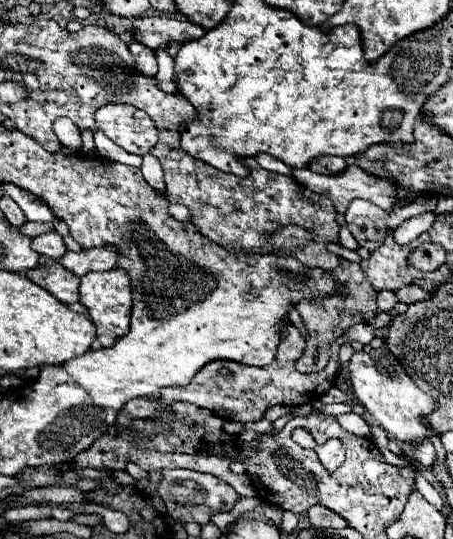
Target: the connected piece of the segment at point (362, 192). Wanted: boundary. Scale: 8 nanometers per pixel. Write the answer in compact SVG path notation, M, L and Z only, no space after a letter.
M348 165L340 175L320 175L320 173L314 173L310 169L292 169L292 177L300 185L304 185L308 189L312 189L316 193L328 195L332 199L332 203L334 203L334 207L336 207L338 213L344 213L348 209L350 201L356 199L356 197L358 199L366 199L366 201L378 205L380 209L388 211L398 197L406 195L406 191L396 191L396 187L392 187L392 183L388 183L386 179L376 179L376 177L368 175L366 171L360 171L360 167L356 167L356 165Z

